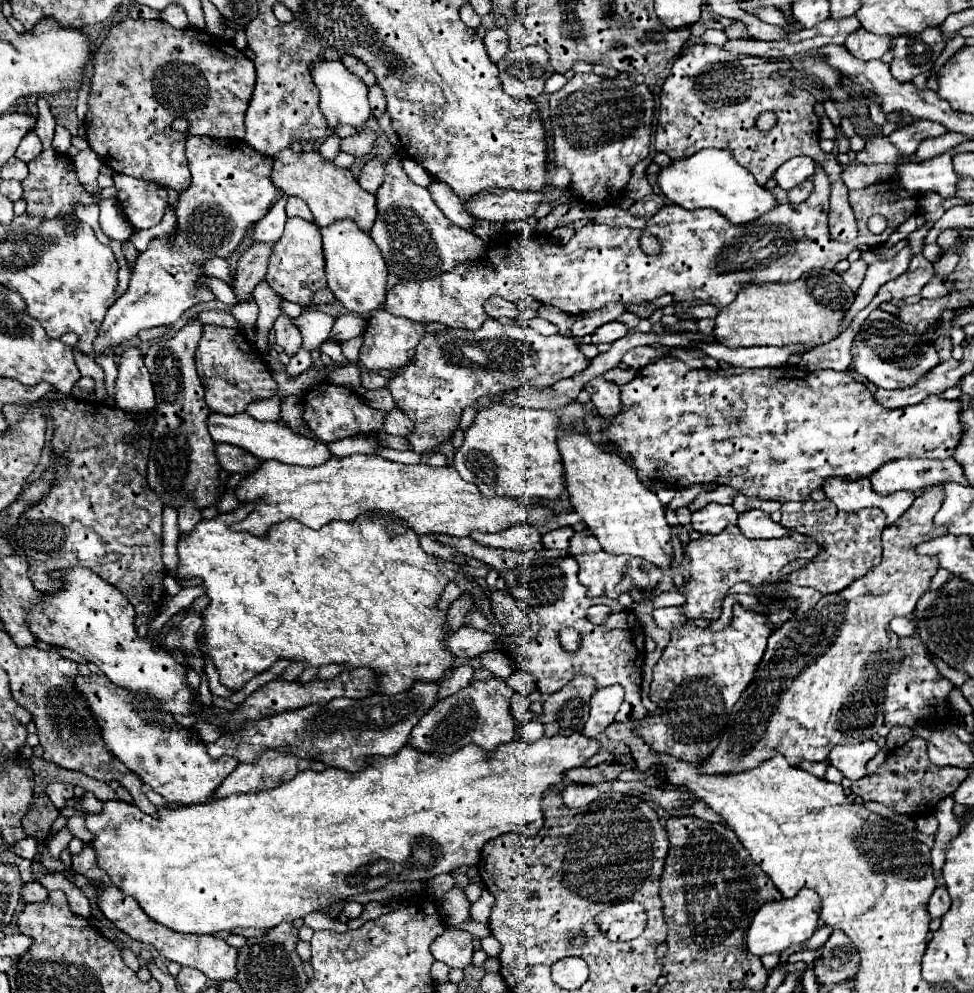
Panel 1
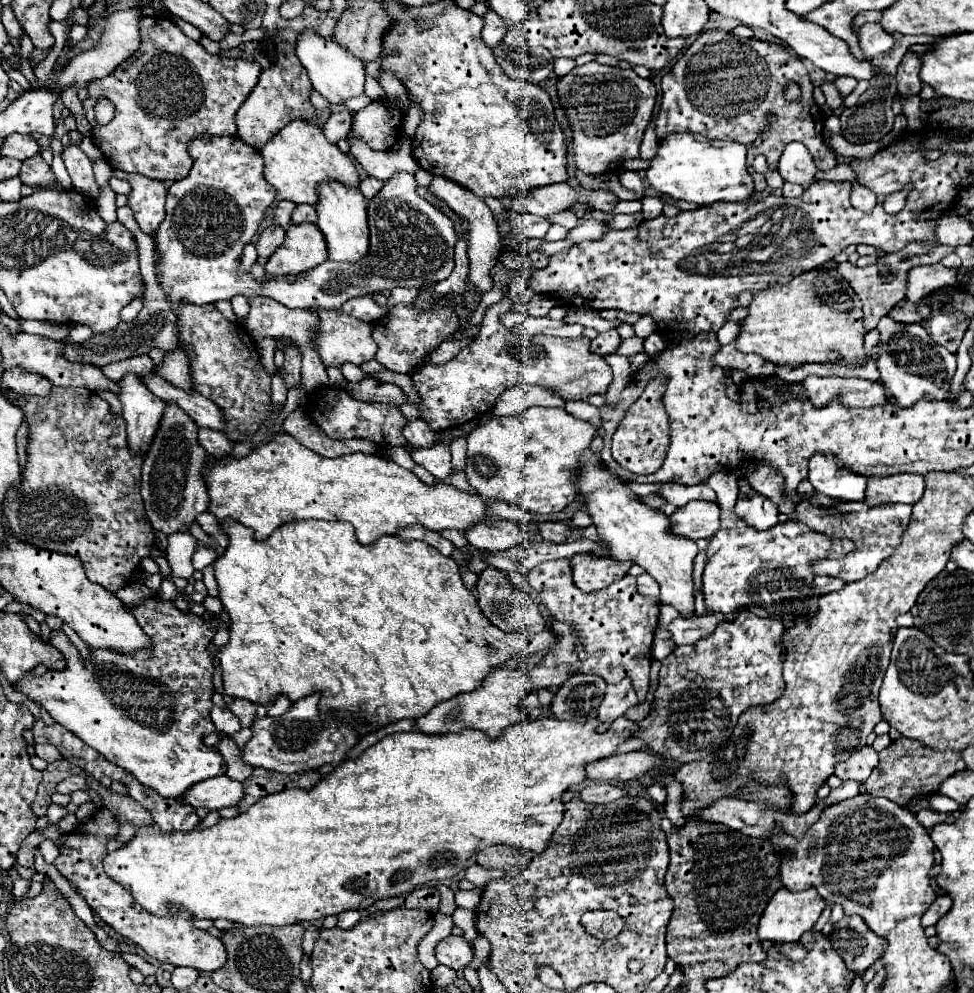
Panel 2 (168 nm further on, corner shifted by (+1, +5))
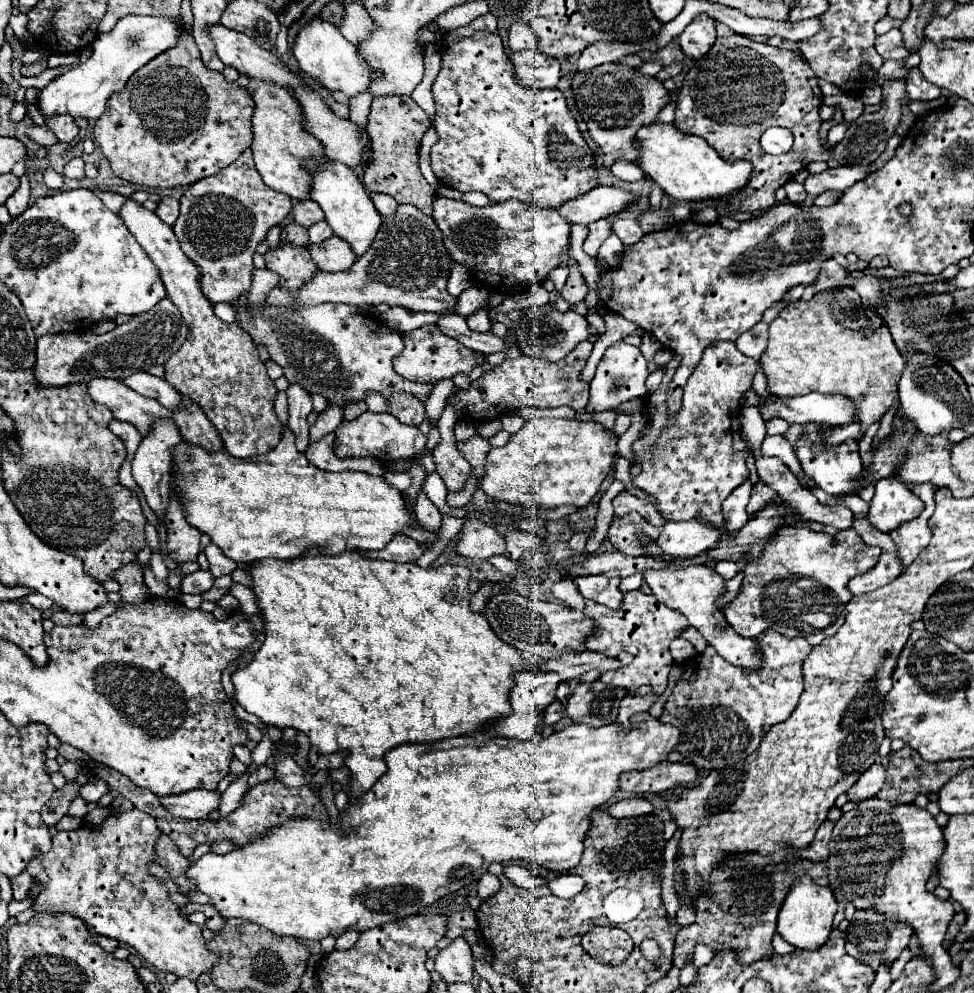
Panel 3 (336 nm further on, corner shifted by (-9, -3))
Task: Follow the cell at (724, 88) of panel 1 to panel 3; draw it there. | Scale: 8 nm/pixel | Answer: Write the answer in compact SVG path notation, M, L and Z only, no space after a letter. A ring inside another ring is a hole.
M717 27L717 41L709 49L709 55L697 59L693 63L693 67L689 69L689 73L685 75L683 87L679 91L679 101L681 99L691 99L693 107L689 113L675 113L673 125L679 131L703 137L727 161L749 159L753 163L753 171L751 171L747 187L741 193L729 197L729 205L719 205L717 207L719 215L729 215L731 211L739 211L739 209L741 211L763 211L767 207L773 207L777 203L775 191L779 187L783 187L789 179L793 179L793 175L797 171L805 169L807 165L811 165L815 161L829 161L831 159L831 151L827 145L823 145L821 133L819 133L821 123L823 123L819 117L823 93L817 87L817 77L811 71L809 63L793 51L771 47L765 43L755 43L753 39L747 39L739 33L733 33L727 27ZM773 125L787 127L795 135L795 143L793 143L791 151L785 155L769 155L759 147L759 137L763 135L765 129L769 129Z

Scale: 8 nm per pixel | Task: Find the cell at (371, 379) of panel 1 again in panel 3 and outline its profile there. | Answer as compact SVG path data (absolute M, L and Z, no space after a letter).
M391 393L387 397L387 413L395 415L401 423L419 425L425 419L425 405L411 393Z

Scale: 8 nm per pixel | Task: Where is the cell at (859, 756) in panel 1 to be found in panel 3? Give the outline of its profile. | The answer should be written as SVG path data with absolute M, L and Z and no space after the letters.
M881 763L871 765L855 783L853 787L847 791L851 801L859 801L859 799L869 799L875 797L877 791L883 787L885 781L885 767Z

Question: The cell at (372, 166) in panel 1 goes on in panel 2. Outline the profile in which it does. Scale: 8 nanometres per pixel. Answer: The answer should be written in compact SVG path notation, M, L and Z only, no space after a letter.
M365 177L365 179L359 183L359 189L361 189L361 193L363 193L367 199L373 199L373 197L381 191L381 187L383 187L383 181L379 181L379 179L375 179L375 177Z

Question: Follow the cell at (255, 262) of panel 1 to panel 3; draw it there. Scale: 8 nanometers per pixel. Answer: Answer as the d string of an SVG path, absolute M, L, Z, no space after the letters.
M289 223L287 227L281 229L281 241L289 243L293 247L307 247L309 239L307 239L307 229L301 225L293 225Z

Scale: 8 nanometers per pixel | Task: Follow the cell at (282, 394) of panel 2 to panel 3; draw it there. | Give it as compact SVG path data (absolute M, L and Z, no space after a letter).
M285 425L283 437L275 449L249 459L237 459L227 451L209 453L183 441L175 447L173 467L177 471L175 483L185 503L187 521L197 525L201 533L207 533L211 541L237 563L251 563L265 557L293 559L303 555L309 547L321 547L327 553L341 553L349 549L375 551L383 549L393 535L403 533L407 527L417 527L415 513L407 505L403 491L389 485L383 477L373 477L363 471L331 473L309 465L307 457L297 451L289 425Z

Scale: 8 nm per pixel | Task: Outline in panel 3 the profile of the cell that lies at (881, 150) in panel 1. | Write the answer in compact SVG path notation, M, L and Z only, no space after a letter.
M846 93L823 96L822 104L827 106L839 106L843 113L843 123L846 125L856 121L863 113L864 107L864 104L860 99L856 99L853 96L847 96Z

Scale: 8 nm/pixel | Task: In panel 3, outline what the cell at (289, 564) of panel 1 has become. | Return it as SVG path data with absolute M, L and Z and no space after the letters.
M315 547L315 549L309 549L301 557L295 557L295 559L285 559L285 561L265 559L265 561L249 563L245 571L253 579L251 591L255 593L255 601L257 601L259 613L261 613L263 623L265 623L265 641L263 641L261 649L253 655L253 659L245 667L239 667L237 671L231 673L231 681L235 685L235 699L247 713L253 713L265 725L273 725L273 727L279 727L279 729L293 727L293 729L303 731L313 743L311 753L309 753L309 763L311 765L317 761L319 753L347 751L345 765L351 771L351 791L349 791L349 795L353 799L359 797L361 793L365 793L371 785L375 785L375 781L385 773L383 755L389 749L393 749L393 747L397 747L405 741L433 743L433 741L447 739L447 737L469 735L469 733L473 733L473 729L483 729L485 723L511 713L509 691L515 685L513 673L529 669L529 665L533 661L557 671L563 679L579 679L579 675L583 675L589 669L601 669L605 673L605 671L613 671L613 669L619 667L615 659L605 657L601 653L593 653L593 651L587 651L587 653L565 651L565 653L561 653L561 657L549 659L549 661L533 659L529 655L525 659L525 655L521 651L513 649L513 645L501 641L493 633L493 629L487 623L483 613L473 613L471 611L471 607L469 607L471 593L467 589L469 569L461 567L461 565L447 565L445 563L445 565L439 565L439 567L423 569L417 563L391 563L391 561L381 561L381 559L367 559L367 557L363 557L363 551L343 551L339 555L329 555L329 553L321 551L319 547Z

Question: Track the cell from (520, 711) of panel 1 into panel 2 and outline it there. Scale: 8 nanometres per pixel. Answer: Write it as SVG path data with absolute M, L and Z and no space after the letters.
M535 691L529 693L529 695L525 697L525 701L523 701L523 709L525 709L525 713L527 713L529 719L537 719L537 717L541 717L543 709L541 709L541 703L539 703Z

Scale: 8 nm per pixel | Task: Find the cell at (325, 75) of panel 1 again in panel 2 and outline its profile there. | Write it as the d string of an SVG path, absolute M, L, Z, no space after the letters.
M305 29L299 33L295 43L295 55L301 61L301 65L307 69L311 85L315 91L319 91L329 103L341 103L349 97L363 95L363 83L365 83L365 65L359 57L355 57L351 51L347 51L337 41L323 39L319 33Z

